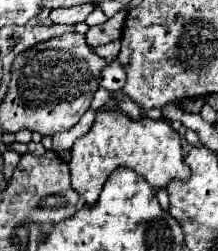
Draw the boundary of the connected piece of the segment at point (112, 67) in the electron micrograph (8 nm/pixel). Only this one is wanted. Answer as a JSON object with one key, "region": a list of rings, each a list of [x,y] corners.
{"region":[[[118,59],[110,61],[108,67],[100,75],[100,87],[108,89],[108,91],[120,91],[124,87],[124,83],[126,83],[126,73],[124,73],[120,61]]]}

